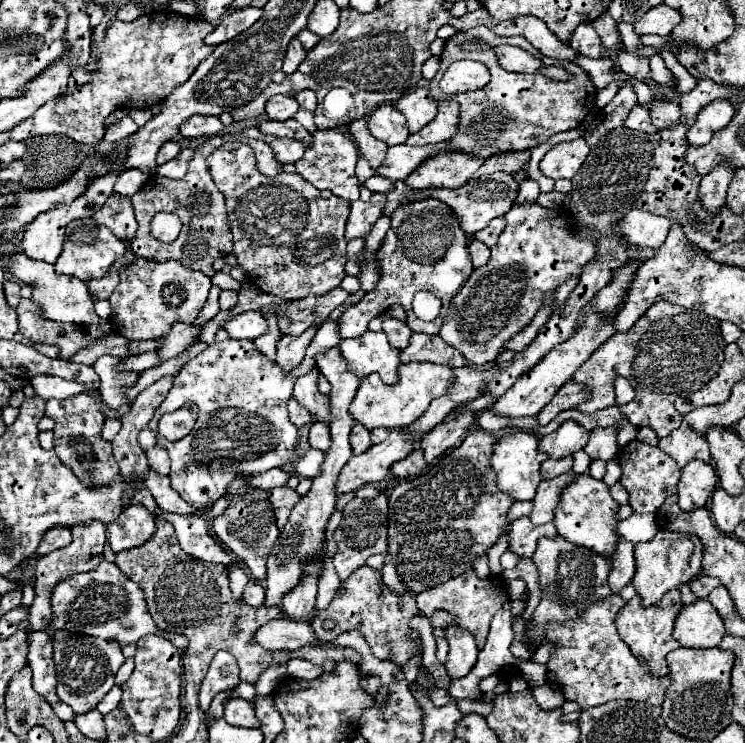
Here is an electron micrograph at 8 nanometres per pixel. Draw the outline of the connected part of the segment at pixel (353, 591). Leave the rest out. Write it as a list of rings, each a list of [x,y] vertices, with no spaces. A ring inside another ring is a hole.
[[[362,566],[356,572],[352,572],[352,576],[342,582],[342,592],[344,594],[336,594],[332,598],[332,602],[326,610],[314,614],[310,626],[316,634],[316,638],[320,642],[332,642],[342,632],[356,630],[366,638],[366,642],[370,646],[370,652],[376,658],[392,660],[392,662],[396,662],[396,666],[402,668],[410,660],[410,656],[416,652],[414,644],[408,638],[408,632],[410,632],[408,620],[418,612],[416,602],[414,602],[416,598],[412,596],[412,592],[406,590],[404,596],[396,596],[388,586],[384,586],[380,576],[368,566]],[[326,618],[332,618],[336,622],[334,630],[324,630],[322,624],[324,624]]]

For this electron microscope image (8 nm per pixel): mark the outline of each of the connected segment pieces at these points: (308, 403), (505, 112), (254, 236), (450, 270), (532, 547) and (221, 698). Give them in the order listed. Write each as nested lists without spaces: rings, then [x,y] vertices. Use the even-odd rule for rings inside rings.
[[[314,366],[308,374],[298,376],[294,382],[294,398],[304,404],[314,416],[318,416],[320,422],[328,422],[328,398],[322,396],[316,388],[318,382],[318,368]]]
[[[476,26],[472,30],[464,30],[464,32],[456,32],[452,38],[446,40],[444,52],[442,52],[442,62],[440,62],[440,70],[438,74],[430,80],[430,92],[436,100],[456,100],[460,104],[460,130],[458,136],[444,142],[444,144],[434,144],[434,146],[422,146],[422,148],[412,148],[412,146],[390,146],[386,152],[386,158],[382,162],[382,166],[376,170],[378,176],[390,178],[390,180],[404,180],[410,172],[414,172],[422,160],[426,160],[428,156],[432,156],[434,152],[442,152],[442,150],[462,150],[462,152],[472,152],[482,156],[484,160],[500,154],[500,152],[518,152],[518,150],[530,150],[542,142],[546,142],[550,136],[558,134],[558,132],[566,132],[572,128],[578,128],[580,122],[586,118],[586,114],[594,108],[596,102],[596,88],[592,84],[592,80],[588,78],[588,74],[578,66],[578,64],[558,64],[552,58],[542,56],[526,38],[522,36],[512,36],[512,38],[504,38],[494,34],[490,28],[484,26]],[[468,40],[482,40],[486,46],[480,50],[472,50],[466,52],[462,50],[462,44]],[[500,44],[512,44],[512,46],[520,46],[524,50],[528,50],[530,54],[538,56],[544,64],[548,66],[562,66],[570,80],[560,82],[560,80],[552,80],[548,76],[522,76],[522,74],[512,74],[506,72],[500,64],[498,58],[494,54],[494,48]],[[460,58],[468,58],[468,60],[478,60],[484,62],[488,66],[488,70],[492,72],[492,80],[488,82],[488,86],[484,86],[482,90],[476,92],[466,92],[464,96],[452,96],[448,98],[444,92],[440,92],[438,82],[442,72],[448,68],[448,64],[460,60]]]
[[[226,142],[216,148],[208,160],[208,172],[216,184],[216,188],[226,198],[228,220],[234,234],[234,256],[238,264],[252,276],[252,282],[266,294],[280,296],[284,300],[304,298],[308,294],[326,294],[334,290],[344,274],[346,264],[346,220],[350,212],[350,202],[334,196],[328,190],[316,190],[308,184],[300,174],[280,172],[274,178],[268,178],[258,172],[254,152],[244,142]]]
[[[422,200],[422,202],[408,202],[394,210],[392,226],[376,252],[376,262],[380,268],[380,280],[376,288],[364,298],[348,308],[340,316],[340,336],[342,338],[358,338],[368,330],[368,322],[380,314],[384,314],[392,304],[400,304],[406,310],[408,326],[412,332],[422,334],[438,334],[442,320],[448,312],[450,300],[458,294],[464,286],[468,276],[472,274],[472,260],[468,252],[468,238],[466,232],[460,228],[454,212],[448,204],[440,200]],[[428,290],[442,300],[440,316],[432,322],[424,322],[412,314],[412,298],[416,292]]]
[[[526,516],[518,518],[510,524],[510,550],[516,552],[518,556],[530,558],[536,552],[538,540],[544,536],[558,536],[554,524],[546,524],[546,526],[534,526]]]
[[[232,690],[228,692],[220,692],[214,696],[212,704],[210,704],[210,718],[222,718],[222,710],[224,710],[224,702],[230,698]]]

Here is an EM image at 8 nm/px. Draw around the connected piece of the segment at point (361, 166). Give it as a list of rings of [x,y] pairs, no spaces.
[[[360,158],[360,160],[358,160],[358,166],[356,166],[356,178],[358,178],[358,182],[362,184],[362,182],[366,182],[366,180],[372,178],[372,176],[374,176],[374,172],[372,172],[370,164],[368,164],[364,158]]]

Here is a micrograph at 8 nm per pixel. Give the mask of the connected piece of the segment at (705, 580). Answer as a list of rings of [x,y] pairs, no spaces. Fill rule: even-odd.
[[[698,574],[698,576],[690,582],[690,590],[692,590],[694,596],[698,596],[698,598],[706,598],[716,586],[720,586],[720,580],[710,578],[710,576],[706,576],[706,574]]]

